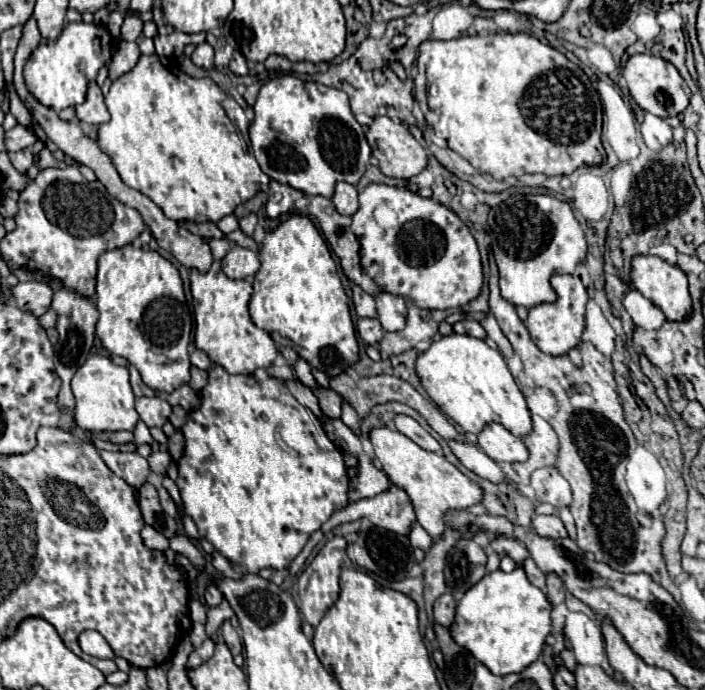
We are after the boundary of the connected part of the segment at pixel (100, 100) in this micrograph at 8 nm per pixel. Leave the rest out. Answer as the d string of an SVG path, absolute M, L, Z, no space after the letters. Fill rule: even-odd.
M92 82L88 86L88 94L86 94L86 102L76 106L76 116L80 122L86 122L86 124L94 124L94 126L100 126L104 122L110 120L110 114L106 110L106 104L104 104L104 96L100 92L100 88L96 86L96 82Z

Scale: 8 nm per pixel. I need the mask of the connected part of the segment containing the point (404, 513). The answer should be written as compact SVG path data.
M392 484L384 494L350 502L346 508L340 508L326 524L322 524L322 530L330 532L344 522L354 522L360 518L368 518L374 526L396 534L408 534L410 524L416 520L408 496Z

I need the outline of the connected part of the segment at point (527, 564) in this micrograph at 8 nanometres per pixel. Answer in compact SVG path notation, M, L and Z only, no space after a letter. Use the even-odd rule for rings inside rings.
M526 558L524 562L522 562L522 568L524 568L524 572L526 572L526 576L528 576L528 580L534 584L534 586L538 586L538 588L546 588L544 586L544 580L546 580L546 574L544 572L540 572L540 568L534 564L534 560L530 560L530 558Z

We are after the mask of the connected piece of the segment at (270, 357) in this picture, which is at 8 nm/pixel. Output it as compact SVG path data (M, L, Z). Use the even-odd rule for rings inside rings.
M214 262L206 274L192 270L190 282L192 282L192 298L194 298L192 304L194 304L194 320L196 320L196 332L194 332L196 348L204 350L214 364L226 368L230 374L252 374L256 368L268 368L274 362L274 358L278 356L278 350L276 350L276 344L270 338L270 334L266 330L260 330L250 320L248 302L252 296L252 284L248 280L230 280L222 272L220 262Z

